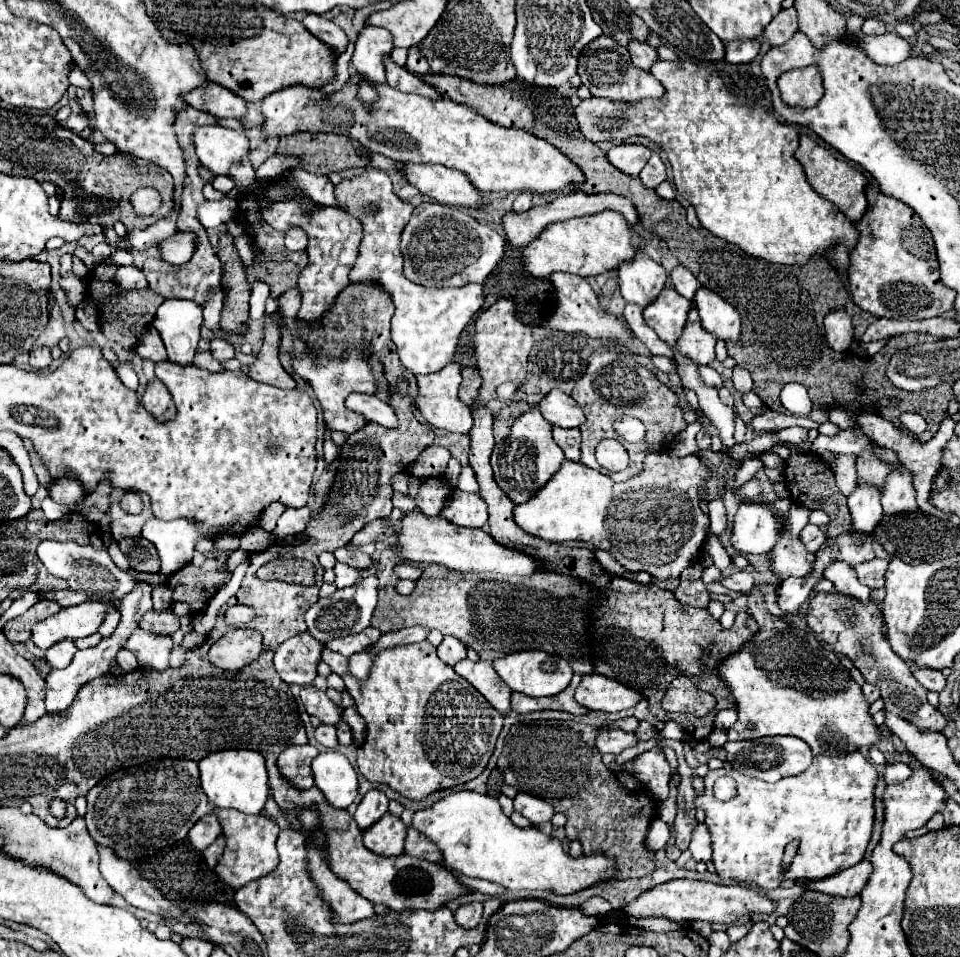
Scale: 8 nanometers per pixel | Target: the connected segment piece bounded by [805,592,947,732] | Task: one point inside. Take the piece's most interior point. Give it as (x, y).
(852, 628)

